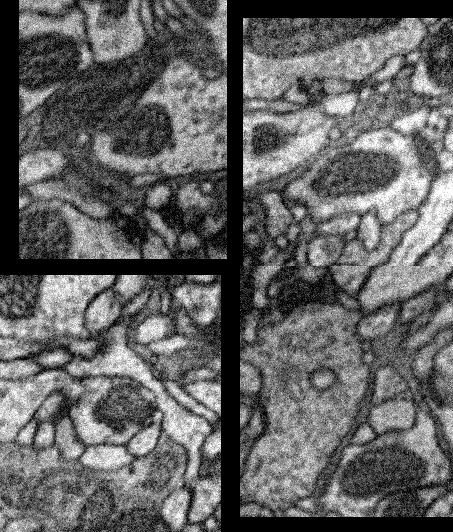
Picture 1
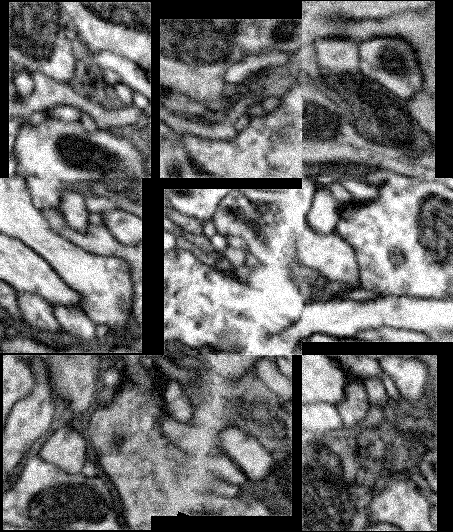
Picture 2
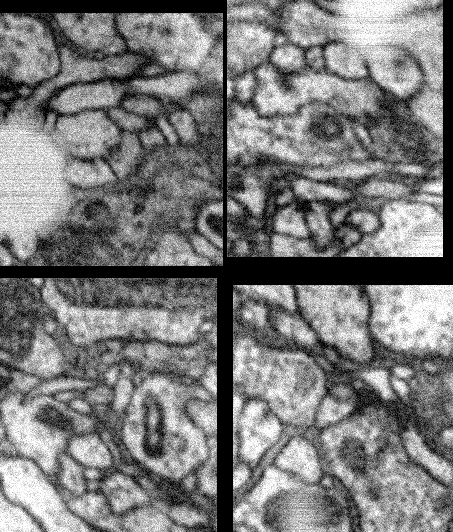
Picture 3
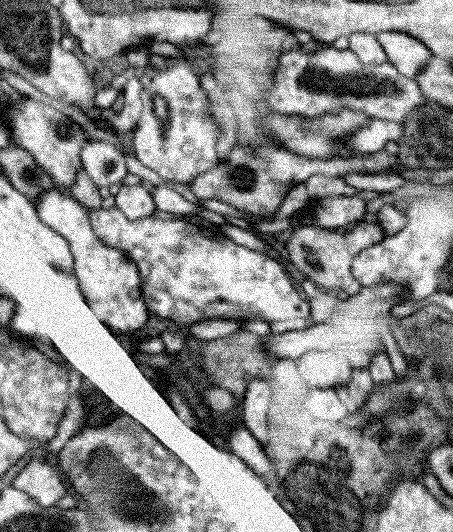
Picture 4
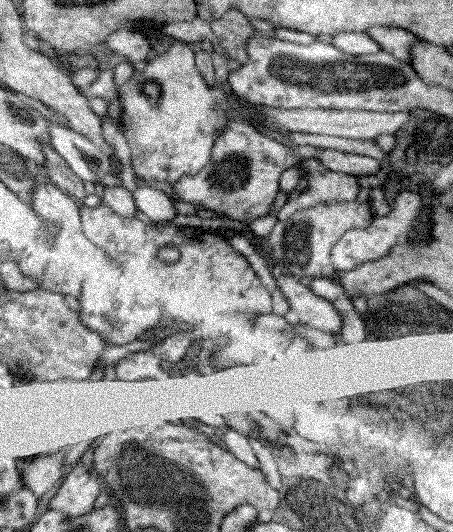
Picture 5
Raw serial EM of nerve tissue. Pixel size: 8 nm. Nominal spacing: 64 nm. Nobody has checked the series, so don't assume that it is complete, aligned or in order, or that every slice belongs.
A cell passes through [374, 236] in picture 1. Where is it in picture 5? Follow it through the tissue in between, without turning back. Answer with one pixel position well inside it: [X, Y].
[61, 174]

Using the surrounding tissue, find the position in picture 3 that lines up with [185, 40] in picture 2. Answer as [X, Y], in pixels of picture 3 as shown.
[174, 288]

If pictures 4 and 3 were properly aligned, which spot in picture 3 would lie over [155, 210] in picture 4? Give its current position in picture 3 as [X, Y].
[144, 501]

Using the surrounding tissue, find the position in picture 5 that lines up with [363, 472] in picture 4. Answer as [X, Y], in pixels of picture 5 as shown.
[365, 495]

